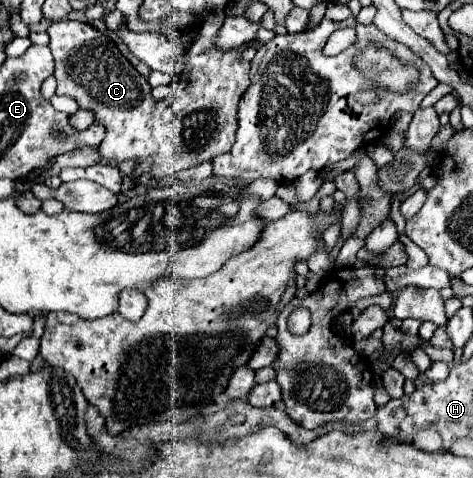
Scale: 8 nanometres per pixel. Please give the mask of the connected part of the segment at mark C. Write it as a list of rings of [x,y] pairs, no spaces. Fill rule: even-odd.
[[[79,20],[53,22],[47,34],[51,38],[49,48],[55,58],[53,76],[57,78],[57,94],[67,94],[75,98],[81,108],[95,110],[95,120],[107,128],[105,140],[101,142],[101,154],[107,160],[117,162],[155,154],[157,144],[151,136],[151,112],[155,100],[151,96],[151,86],[119,52],[115,42],[91,24]]]

